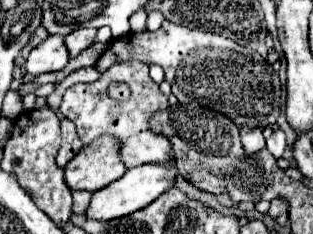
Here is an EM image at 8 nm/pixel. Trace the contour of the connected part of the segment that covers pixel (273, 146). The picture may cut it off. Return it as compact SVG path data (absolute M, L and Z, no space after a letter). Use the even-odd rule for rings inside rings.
M279 128L271 134L271 138L267 140L267 150L275 156L275 158L281 158L283 152L287 148L287 142L285 142L285 132Z

